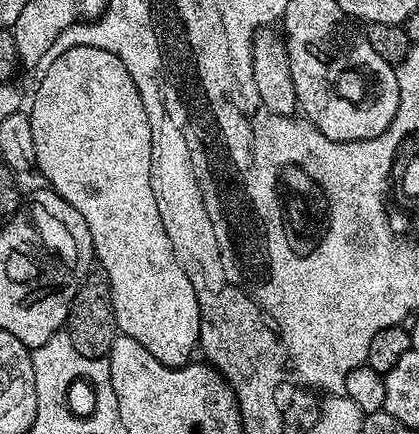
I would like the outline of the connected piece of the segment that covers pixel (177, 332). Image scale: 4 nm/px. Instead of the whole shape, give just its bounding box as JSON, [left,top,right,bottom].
[29,46,199,368]

